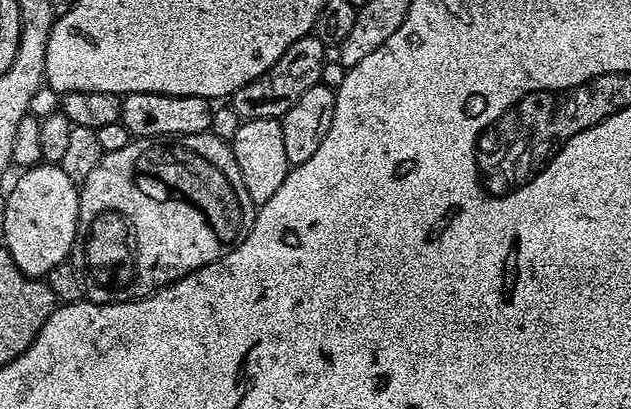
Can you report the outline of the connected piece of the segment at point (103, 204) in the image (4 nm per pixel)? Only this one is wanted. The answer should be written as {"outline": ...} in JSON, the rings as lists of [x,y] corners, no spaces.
{"outline":[[[200,133],[199,135],[187,135],[186,137],[174,137],[168,143],[161,139],[133,139],[127,147],[120,151],[111,151],[104,154],[99,163],[99,168],[81,186],[81,218],[79,219],[79,231],[73,244],[72,263],[83,271],[83,283],[85,284],[85,297],[99,305],[110,305],[116,301],[139,301],[142,297],[150,297],[159,289],[170,285],[172,281],[178,281],[180,277],[186,277],[199,267],[207,263],[215,263],[223,255],[227,255],[247,235],[253,226],[255,206],[251,195],[247,195],[247,187],[243,187],[243,175],[239,175],[239,163],[235,163],[230,142],[214,137],[212,133]]]}

